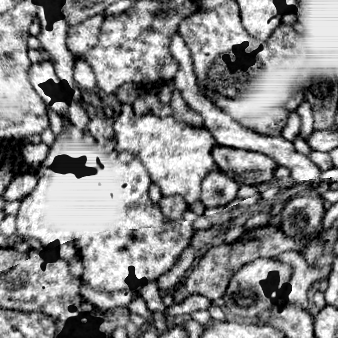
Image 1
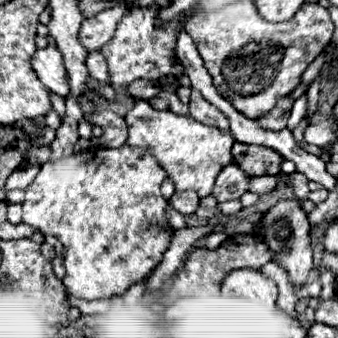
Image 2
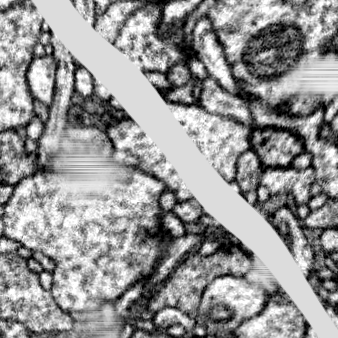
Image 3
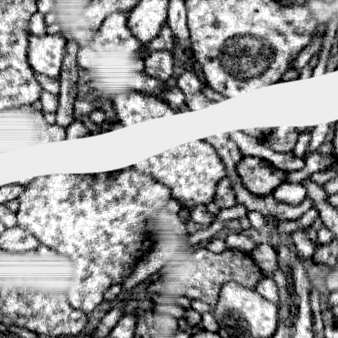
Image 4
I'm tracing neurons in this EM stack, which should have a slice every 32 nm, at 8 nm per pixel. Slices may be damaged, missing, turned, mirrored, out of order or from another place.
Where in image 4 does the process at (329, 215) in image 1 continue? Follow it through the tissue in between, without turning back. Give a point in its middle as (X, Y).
(332, 256)

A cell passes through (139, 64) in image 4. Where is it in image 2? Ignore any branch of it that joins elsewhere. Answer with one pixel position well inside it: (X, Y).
(143, 89)

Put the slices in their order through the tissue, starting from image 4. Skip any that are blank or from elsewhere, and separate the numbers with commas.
4, 3, 2, 1

